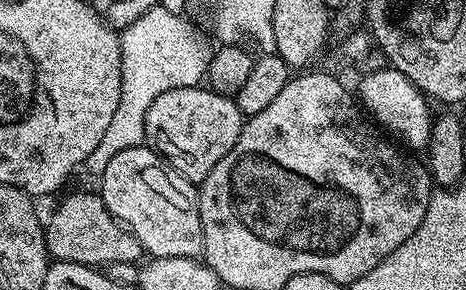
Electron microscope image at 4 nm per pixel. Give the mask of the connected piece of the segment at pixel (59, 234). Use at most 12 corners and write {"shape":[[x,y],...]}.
{"shape":[[74,191],[45,220],[51,260],[97,268],[144,252],[101,194]]}

